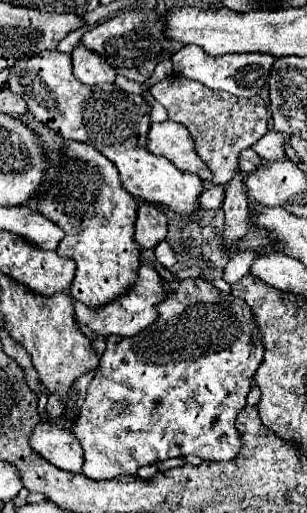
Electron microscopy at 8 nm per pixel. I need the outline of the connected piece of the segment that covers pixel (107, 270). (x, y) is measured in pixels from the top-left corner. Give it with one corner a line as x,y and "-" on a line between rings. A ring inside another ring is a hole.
67,142
63,168
59,176
51,180
49,190
37,208
65,230
57,254
71,258
77,266
71,286
73,300
83,302
89,308
101,308
131,290
137,282
137,270
141,264
141,248
133,240
137,204
123,188
119,172
111,160
89,144

